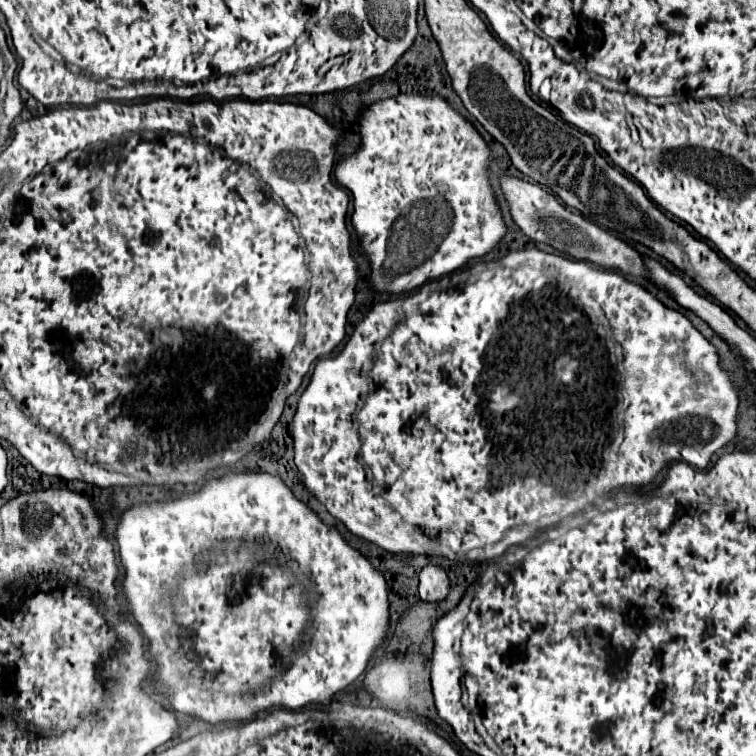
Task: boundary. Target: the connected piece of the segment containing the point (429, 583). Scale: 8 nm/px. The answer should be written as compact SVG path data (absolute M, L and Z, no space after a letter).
M428 564L420 572L418 596L422 602L442 602L450 592L450 582L440 566Z

